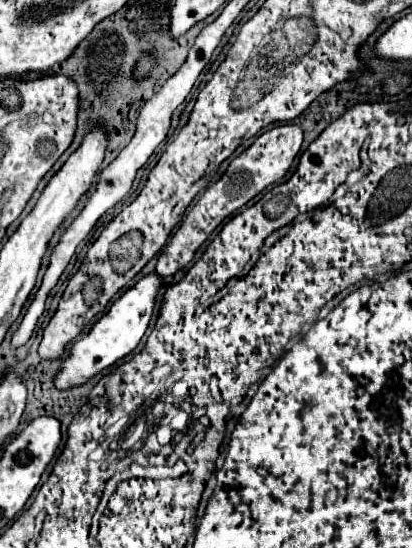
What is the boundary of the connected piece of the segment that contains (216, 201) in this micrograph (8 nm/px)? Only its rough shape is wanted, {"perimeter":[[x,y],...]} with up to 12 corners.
{"perimeter":[[299,125],[273,127],[229,163],[175,229],[155,273],[177,273],[225,217],[285,177]]}

